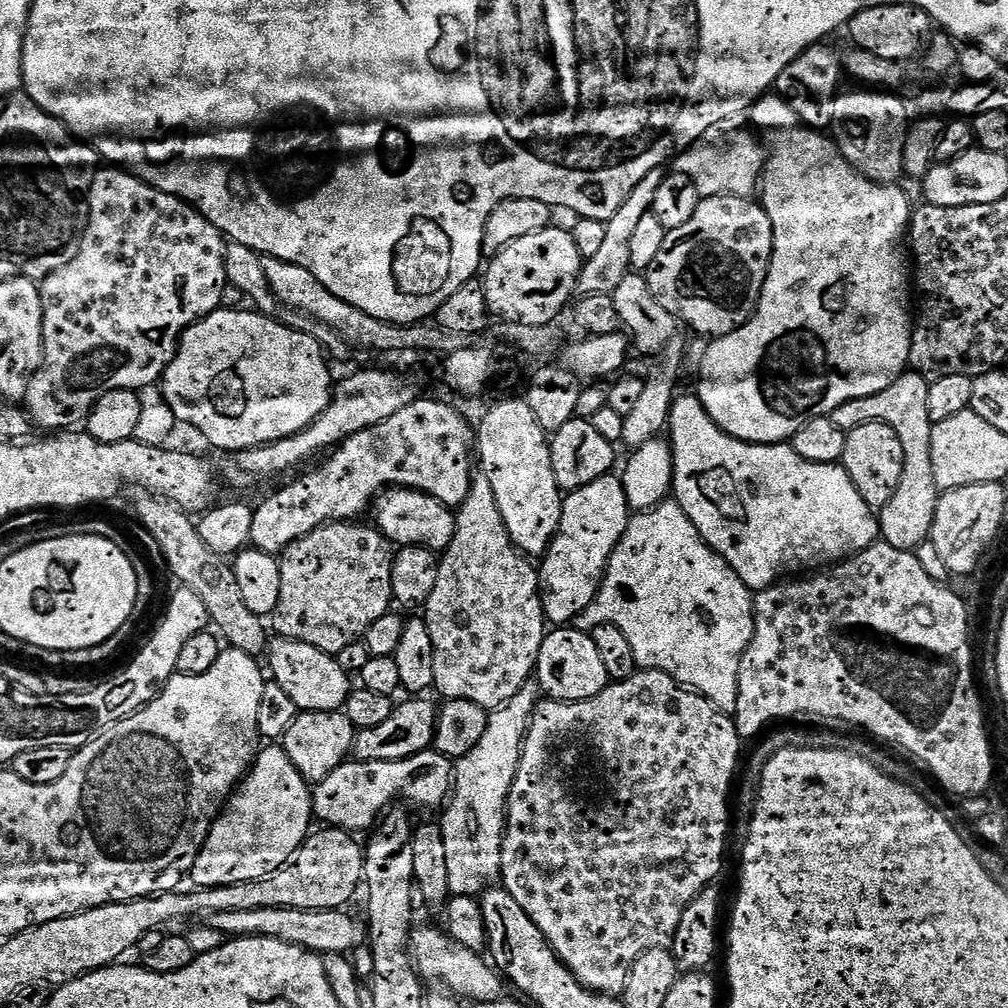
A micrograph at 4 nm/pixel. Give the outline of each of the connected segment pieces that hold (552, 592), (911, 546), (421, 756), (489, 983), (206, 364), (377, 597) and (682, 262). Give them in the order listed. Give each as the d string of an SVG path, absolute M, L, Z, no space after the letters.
M609 474L590 482L590 486L582 486L578 490L567 493L563 497L562 518L552 539L552 545L544 553L538 564L540 573L540 601L544 607L544 619L552 626L568 626L576 617L583 614L594 602L604 579L604 571L608 568L608 560L613 550L618 546L622 534L628 528L630 509L624 493L621 477Z
M906 370L886 390L878 394L870 394L866 398L858 398L838 406L831 419L840 428L865 424L866 422L882 422L888 424L902 441L904 469L902 482L898 482L898 490L884 508L879 509L880 536L883 543L894 546L898 550L911 552L921 544L929 543L934 526L934 510L938 506L942 490L934 478L934 464L930 454L932 441L932 423L926 411L926 394L929 381L919 372Z
M435 750L419 752L405 760L345 762L339 764L321 784L315 785L312 811L315 819L324 820L320 822L325 825L360 834L363 828L371 829L397 802L439 809L449 799L453 788L453 761Z
M417 927L412 933L410 951L416 970L421 977L428 982L437 980L440 983L437 985L443 986L449 993L455 994L465 1001L468 999L487 1002L501 999L501 977L487 963L484 965L477 953L471 952L469 948L463 948L460 944L453 943L447 934L439 927L437 928Z
M224 306L215 312L211 312L206 319L198 320L186 329L180 338L172 361L168 364L168 368L162 377L164 397L170 406L170 410L174 410L177 421L181 425L189 424L190 427L197 428L214 447L221 448L221 453L224 454L240 452L243 448L260 448L263 444L273 444L276 440L298 434L306 426L314 423L318 414L322 414L322 410L326 410L326 406L332 401L334 391L334 379L332 380L332 372L328 369L327 358L329 359L329 357L314 337L286 327L285 324L280 323L279 319L261 316L255 310L235 312L234 309L228 307Z
M364 522L324 524L295 540L279 557L282 594L270 617L275 635L306 642L323 652L346 650L393 607L393 555L393 545L379 528L367 528Z
M706 196L701 199L698 210L694 210L690 222L677 228L669 228L666 238L662 242L662 250L658 250L658 255L654 257L654 262L648 267L646 279L650 286L650 294L658 298L662 310L666 310L670 315L676 317L681 325L689 324L696 332L701 332L707 338L725 336L734 330L738 330L756 313L756 307L760 301L760 295L764 289L764 283L768 277L768 267L772 261L772 223L766 214L763 203L746 196Z

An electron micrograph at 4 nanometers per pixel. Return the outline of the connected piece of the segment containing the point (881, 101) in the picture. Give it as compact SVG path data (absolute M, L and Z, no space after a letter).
M884 90L858 91L862 92L845 91L837 95L830 138L854 171L875 184L895 185L904 175L902 150L906 146L910 117L899 95Z

